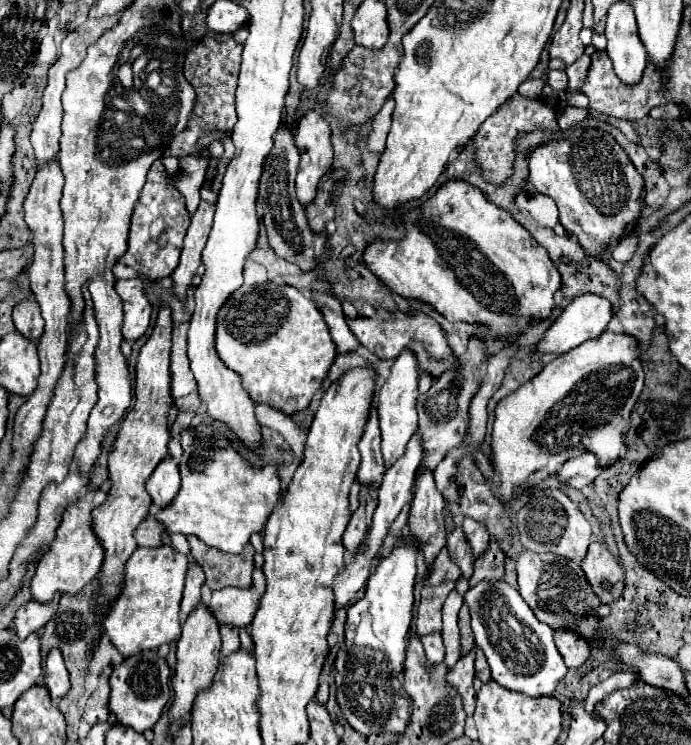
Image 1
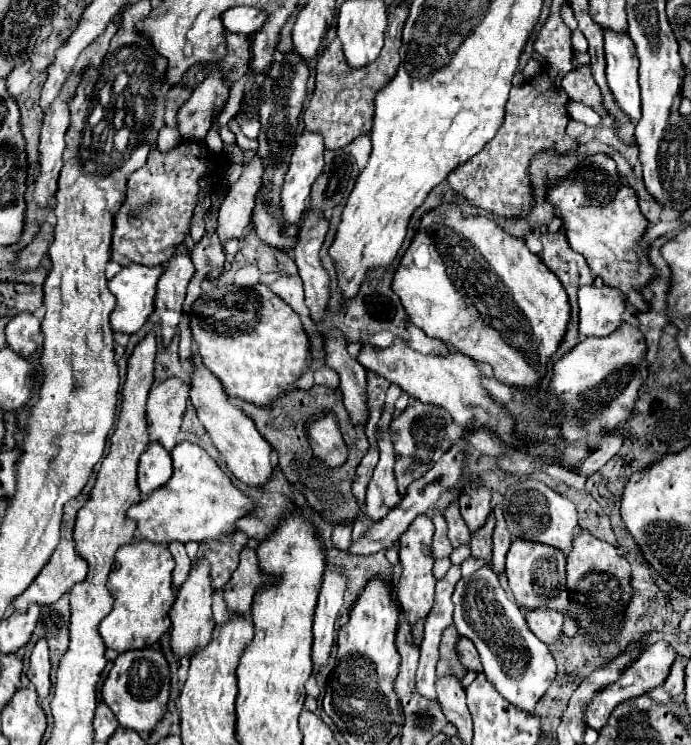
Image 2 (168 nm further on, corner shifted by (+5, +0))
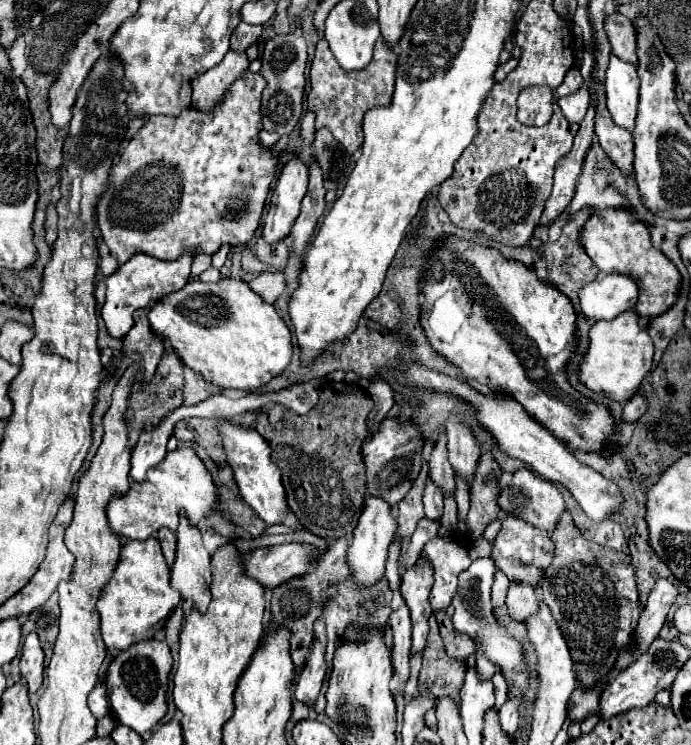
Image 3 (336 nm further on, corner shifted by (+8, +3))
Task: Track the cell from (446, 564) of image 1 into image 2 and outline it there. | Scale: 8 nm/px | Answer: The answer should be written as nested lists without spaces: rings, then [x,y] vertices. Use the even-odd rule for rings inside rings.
[[[441,512],[433,514],[433,524],[435,524],[435,536],[433,536],[433,558],[447,558],[453,552],[453,546],[447,540],[447,524]]]

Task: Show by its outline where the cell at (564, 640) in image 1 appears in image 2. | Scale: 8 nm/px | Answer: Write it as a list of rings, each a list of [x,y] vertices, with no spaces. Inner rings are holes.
[[[527,610],[527,622],[531,630],[547,646],[557,646],[563,638],[563,614],[557,610]]]

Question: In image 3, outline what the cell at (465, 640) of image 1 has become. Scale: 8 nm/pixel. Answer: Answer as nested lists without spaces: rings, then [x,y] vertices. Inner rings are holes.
[[[430,617],[430,635],[428,635],[428,647],[424,649],[424,661],[420,671],[420,685],[430,687],[430,695],[434,701],[442,697],[450,697],[452,701],[460,703],[460,687],[464,683],[466,667],[464,663],[450,659],[444,651],[436,617]]]

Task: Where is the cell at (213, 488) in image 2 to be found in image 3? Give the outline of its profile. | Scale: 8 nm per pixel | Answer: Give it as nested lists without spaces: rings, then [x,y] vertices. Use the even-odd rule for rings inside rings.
[[[178,447],[166,453],[160,467],[148,471],[144,483],[130,483],[130,489],[122,495],[116,495],[106,505],[106,517],[112,533],[126,539],[144,541],[158,533],[160,527],[176,531],[178,527],[178,509],[184,509],[192,525],[198,525],[214,507],[216,507],[216,485],[210,479],[208,469],[196,457],[192,447]]]

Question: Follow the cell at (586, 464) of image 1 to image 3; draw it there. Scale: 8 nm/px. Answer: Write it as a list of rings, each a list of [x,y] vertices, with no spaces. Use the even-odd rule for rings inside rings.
[[[636,393],[636,395],[624,405],[624,415],[622,415],[622,419],[628,421],[628,423],[634,423],[636,419],[640,419],[640,415],[646,411],[646,407],[648,407],[646,399]]]

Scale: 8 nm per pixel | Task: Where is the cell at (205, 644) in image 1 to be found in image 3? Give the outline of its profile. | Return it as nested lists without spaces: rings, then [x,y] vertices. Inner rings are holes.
[[[180,511],[180,525],[174,531],[168,531],[166,527],[158,531],[158,539],[162,545],[162,553],[168,561],[168,565],[172,565],[172,587],[176,591],[180,591],[182,599],[192,599],[194,605],[200,611],[206,611],[208,603],[210,603],[210,583],[212,583],[212,571],[210,571],[210,553],[206,551],[204,543],[202,543],[202,535],[200,529],[192,523],[188,523],[188,517],[184,515],[184,511]],[[176,535],[178,535],[178,543],[176,543]],[[176,553],[176,555],[174,555]],[[176,557],[176,561],[174,561]]]

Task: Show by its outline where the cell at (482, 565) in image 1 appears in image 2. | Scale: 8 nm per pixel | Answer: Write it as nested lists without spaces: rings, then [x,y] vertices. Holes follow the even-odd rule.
[[[489,516],[485,526],[481,526],[481,530],[473,532],[471,534],[471,556],[473,558],[479,558],[479,560],[485,560],[487,564],[491,562],[491,534],[493,534],[493,528],[495,528],[495,518]]]

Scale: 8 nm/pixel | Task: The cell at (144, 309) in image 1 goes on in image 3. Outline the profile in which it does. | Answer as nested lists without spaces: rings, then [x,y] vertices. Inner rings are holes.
[[[136,253],[132,259],[128,259],[124,265],[118,267],[114,275],[106,279],[106,303],[100,311],[100,317],[106,323],[106,329],[112,337],[122,339],[134,325],[132,315],[140,307],[150,307],[156,303],[166,293],[180,291],[188,279],[190,279],[190,265],[192,265],[192,255],[182,255],[176,261],[162,261],[144,253]]]

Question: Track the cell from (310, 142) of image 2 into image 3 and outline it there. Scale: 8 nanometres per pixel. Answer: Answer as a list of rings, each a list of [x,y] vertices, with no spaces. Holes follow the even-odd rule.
[[[292,159],[280,171],[270,199],[270,209],[262,227],[262,239],[266,239],[266,243],[278,243],[290,235],[290,229],[300,215],[300,203],[306,195],[306,187],[308,167],[302,161]]]

